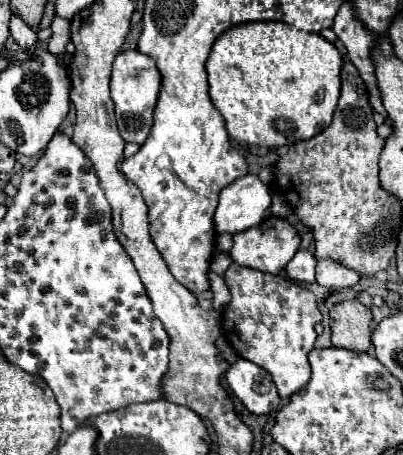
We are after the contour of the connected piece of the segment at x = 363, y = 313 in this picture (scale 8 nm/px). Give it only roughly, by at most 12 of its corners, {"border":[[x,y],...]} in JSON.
{"border":[[358,300],[330,310],[332,344],[366,352],[372,312]]}

